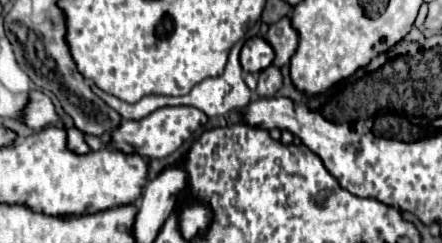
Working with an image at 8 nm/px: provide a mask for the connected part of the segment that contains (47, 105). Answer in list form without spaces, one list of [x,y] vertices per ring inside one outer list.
[[[31,90],[27,98],[27,106],[23,108],[23,124],[33,130],[43,130],[49,124],[55,124],[59,120],[53,102],[47,94],[41,90]]]

